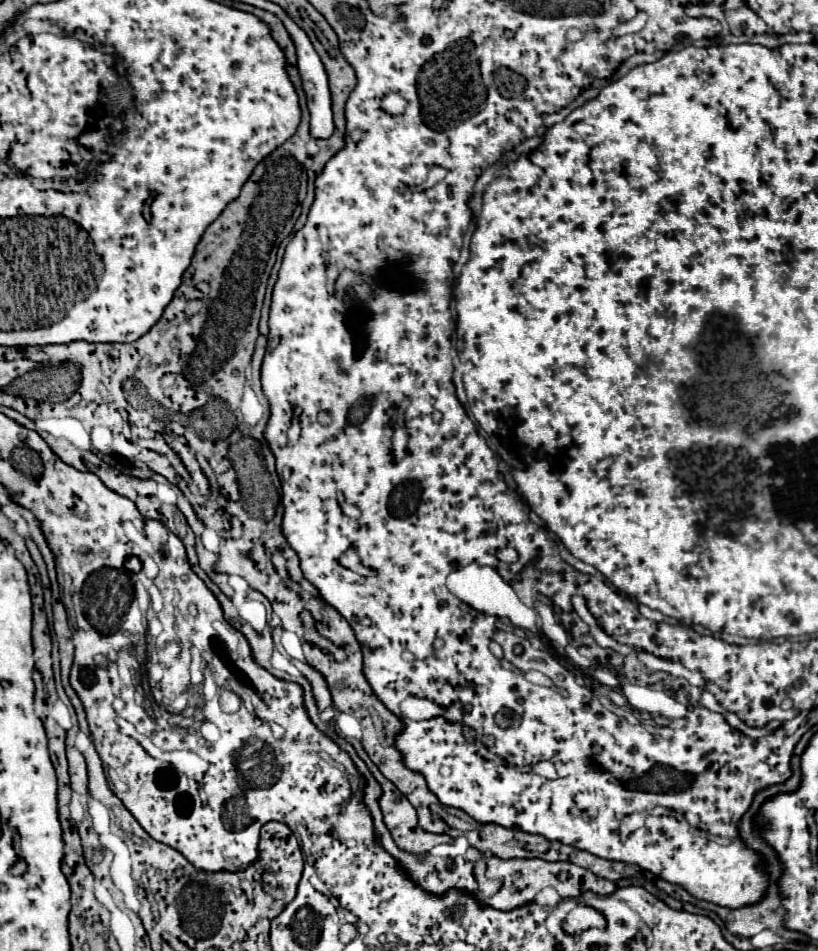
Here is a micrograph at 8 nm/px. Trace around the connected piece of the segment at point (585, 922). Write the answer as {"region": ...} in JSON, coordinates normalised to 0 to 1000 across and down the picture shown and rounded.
{"region":[[[711,944],[705,945],[707,952],[698,957],[691,966],[691,977],[696,981],[708,981],[722,975],[740,976],[740,966],[730,957],[711,950]]]}

